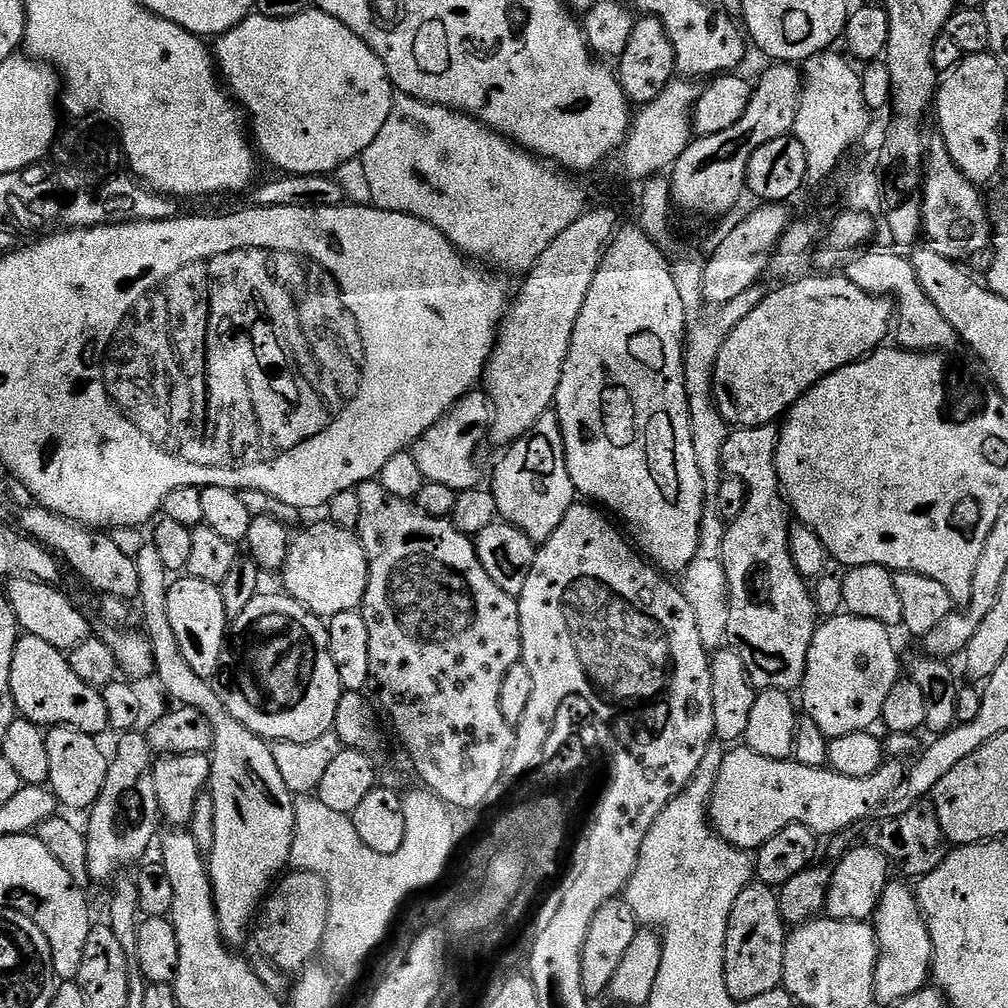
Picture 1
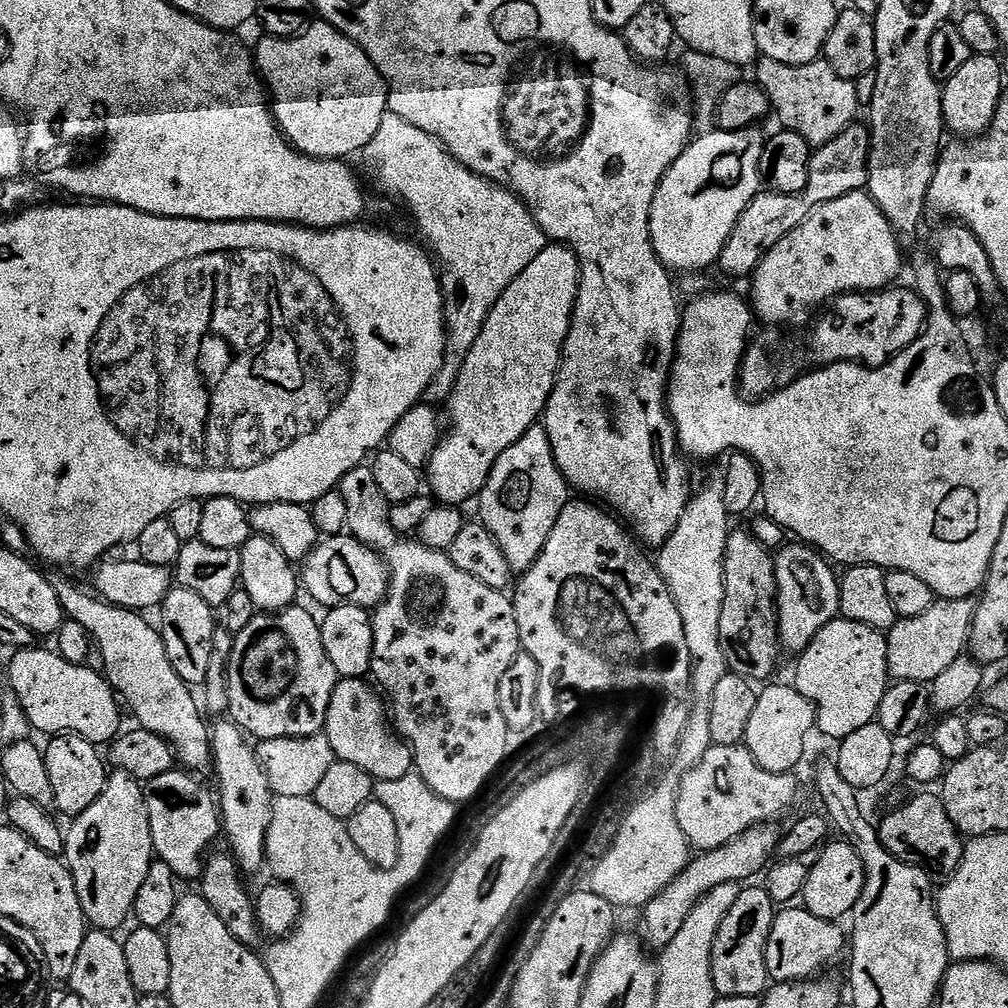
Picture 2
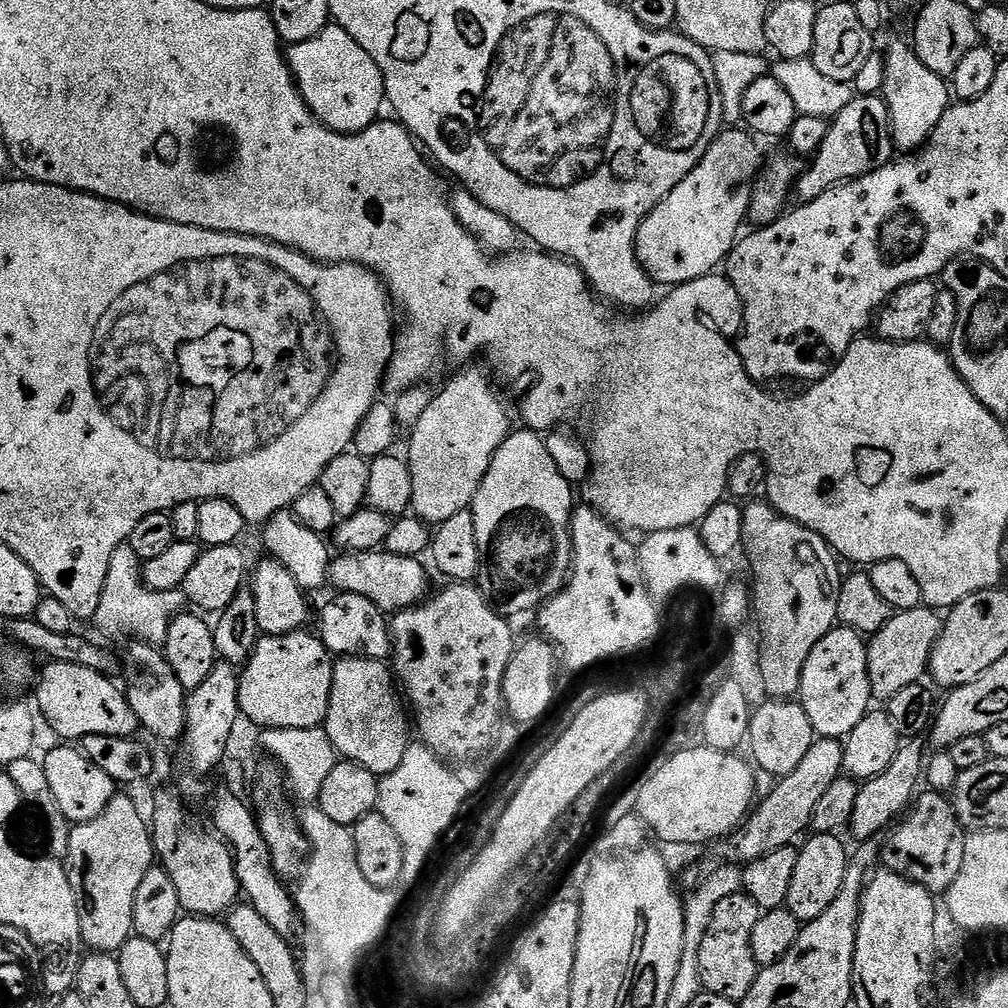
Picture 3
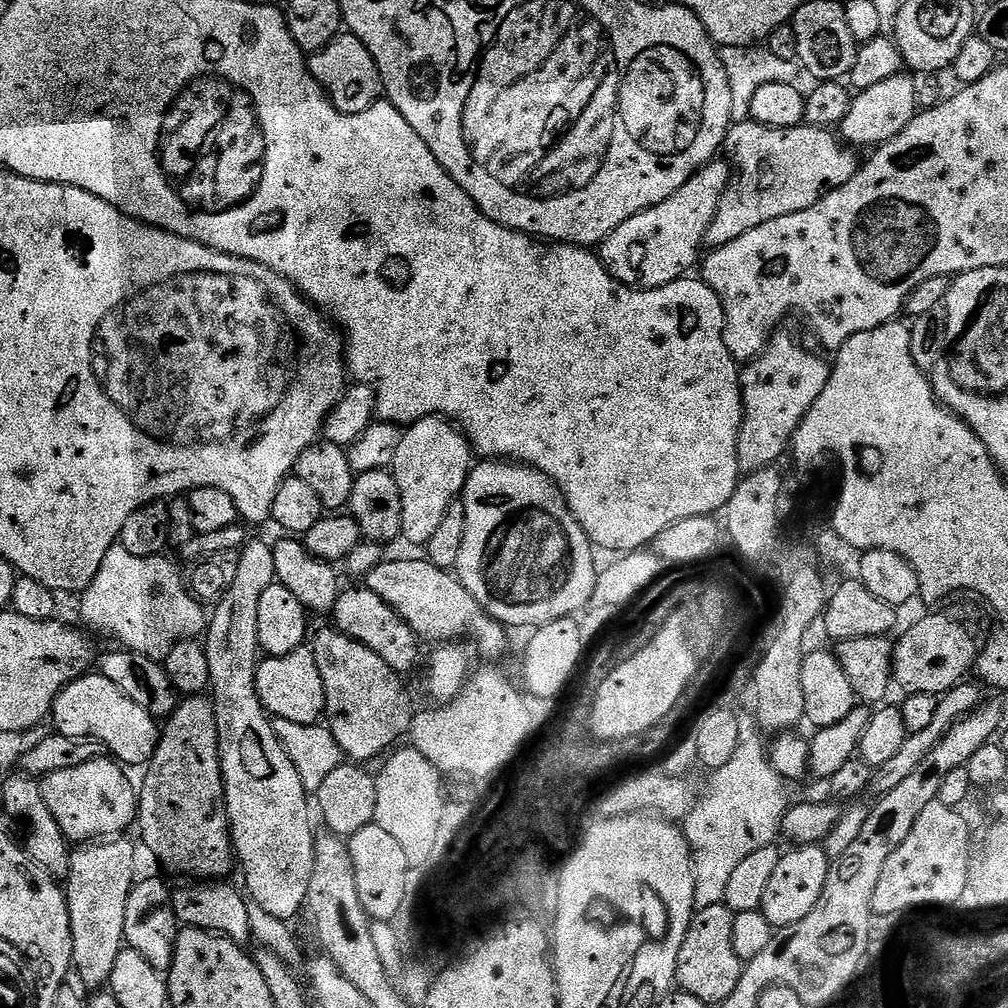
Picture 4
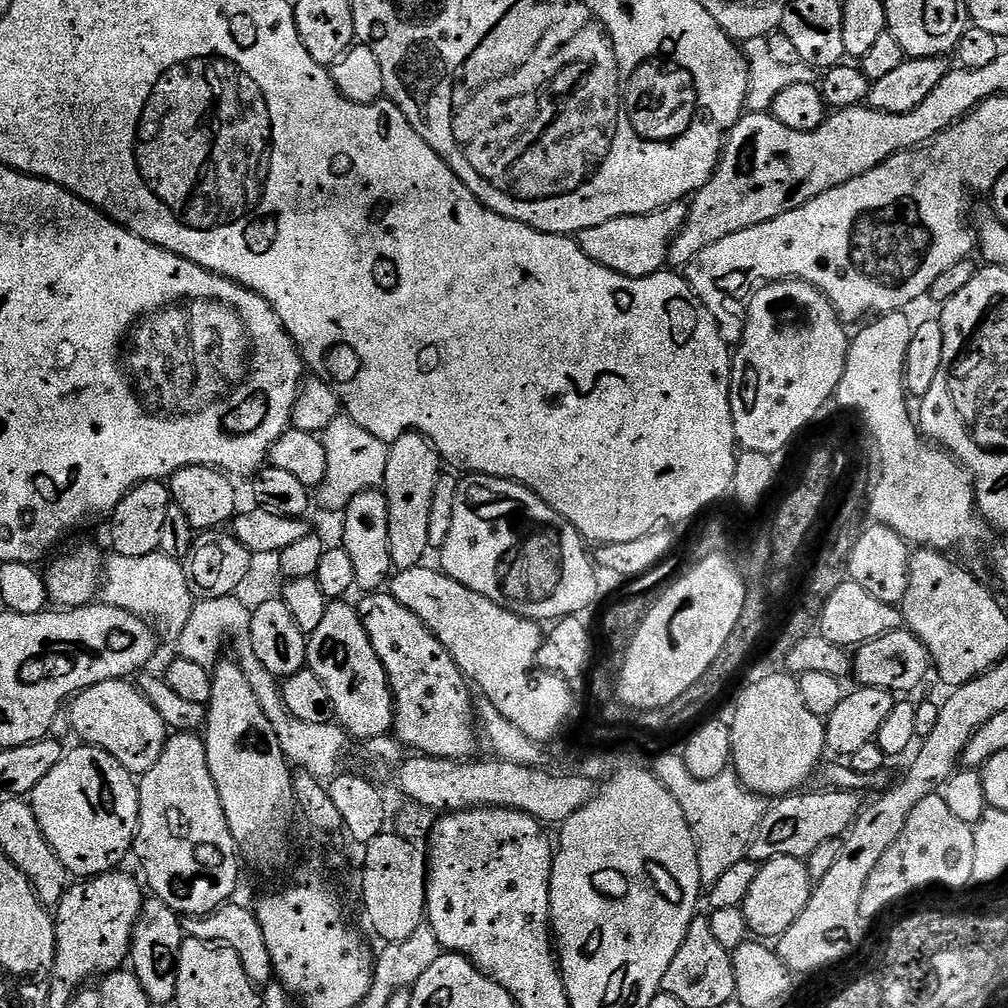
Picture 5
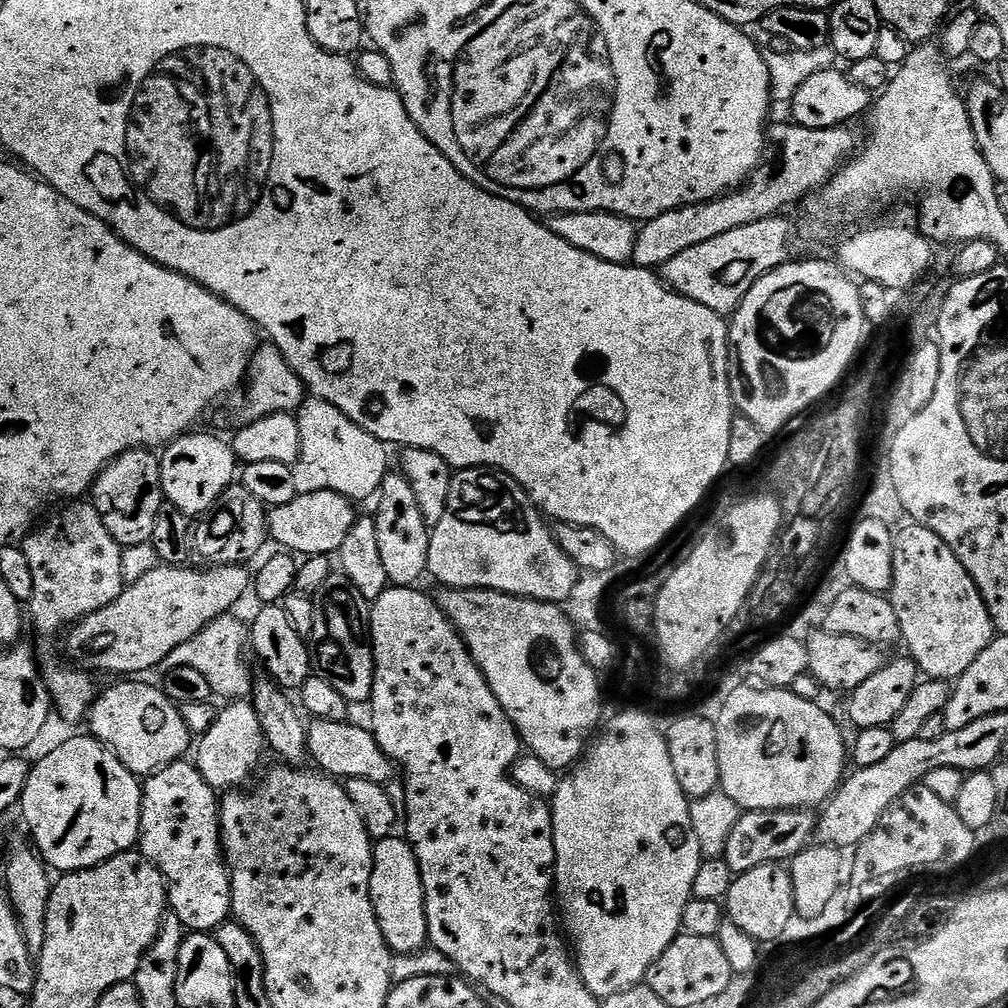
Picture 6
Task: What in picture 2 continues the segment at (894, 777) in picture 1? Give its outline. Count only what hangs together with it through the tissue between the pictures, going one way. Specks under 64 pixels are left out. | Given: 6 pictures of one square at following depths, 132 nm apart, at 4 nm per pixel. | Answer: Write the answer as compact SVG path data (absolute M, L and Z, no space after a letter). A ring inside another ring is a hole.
M717 744L706 750L703 760L693 772L689 772L678 785L676 793L676 817L682 834L686 834L689 845L700 852L709 852L718 846L726 846L734 837L742 835L755 824L767 824L779 821L779 816L796 800L795 775L771 773L764 770L751 756L750 750L735 744L722 746Z

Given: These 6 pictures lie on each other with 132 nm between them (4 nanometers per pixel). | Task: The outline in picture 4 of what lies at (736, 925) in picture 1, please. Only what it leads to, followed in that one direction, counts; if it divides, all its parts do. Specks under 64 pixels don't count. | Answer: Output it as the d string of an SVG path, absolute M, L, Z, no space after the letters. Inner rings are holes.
M724 903L699 909L686 930L686 938L682 938L682 950L678 950L676 984L679 991L692 994L710 1006L719 1006L726 998L730 998L730 994L734 994L741 971L742 962L738 954L734 954L734 913Z

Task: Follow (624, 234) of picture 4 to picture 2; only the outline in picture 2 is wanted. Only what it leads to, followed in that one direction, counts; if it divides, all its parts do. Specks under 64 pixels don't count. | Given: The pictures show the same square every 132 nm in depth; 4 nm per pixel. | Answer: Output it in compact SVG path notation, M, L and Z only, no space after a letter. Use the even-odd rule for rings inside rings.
M753 126L737 132L705 131L672 163L650 210L650 238L665 268L691 274L708 270L719 261L734 222L742 218L742 210L762 188L760 159L766 136L760 130Z

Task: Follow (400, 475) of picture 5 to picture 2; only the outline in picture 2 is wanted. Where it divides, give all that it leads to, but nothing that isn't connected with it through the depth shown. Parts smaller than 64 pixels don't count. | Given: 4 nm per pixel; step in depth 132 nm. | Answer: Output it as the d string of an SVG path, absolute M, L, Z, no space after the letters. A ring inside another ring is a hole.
M552 242L540 251L538 258L534 258L534 262L530 262L530 266L526 266L526 270L522 270L522 274L518 274L518 278L514 278L514 282L510 282L510 286L506 286L502 298L498 298L498 302L494 302L494 306L490 310L486 322L482 326L482 334L478 334L474 346L470 346L470 354L466 354L466 358L462 362L462 370L456 379L456 385L452 387L452 394L446 401L448 416L452 419L452 429L449 432L447 429L446 435L441 439L440 444L434 450L432 459L426 465L427 487L428 484L432 487L430 489L431 495L440 504L464 506L464 503L471 496L472 499L479 497L480 492L484 488L484 483L487 482L489 474L494 470L494 462L498 462L498 458L502 454L506 454L506 450L510 446L514 446L514 442L518 442L518 438L525 436L531 428L537 427L538 421L544 415L544 407L547 406L550 394L556 385L556 375L560 372L560 355L564 349L568 332L572 329L572 312L576 309L576 299L578 298L579 289L580 259L576 257L576 252L573 248L559 242Z

